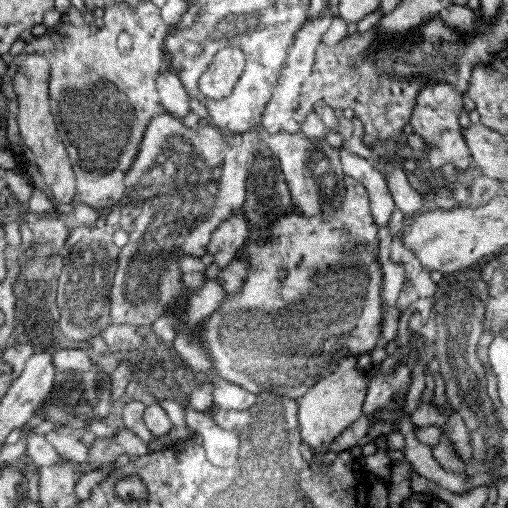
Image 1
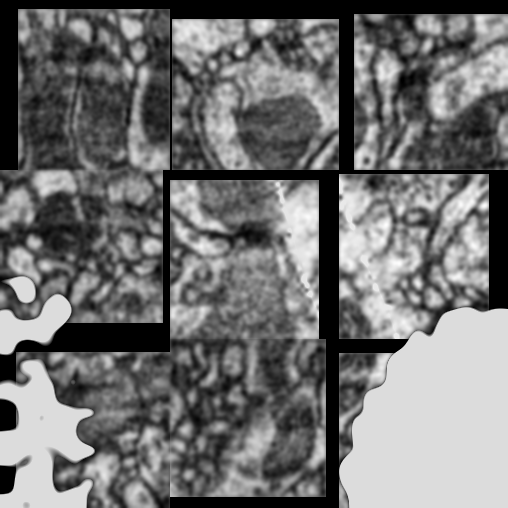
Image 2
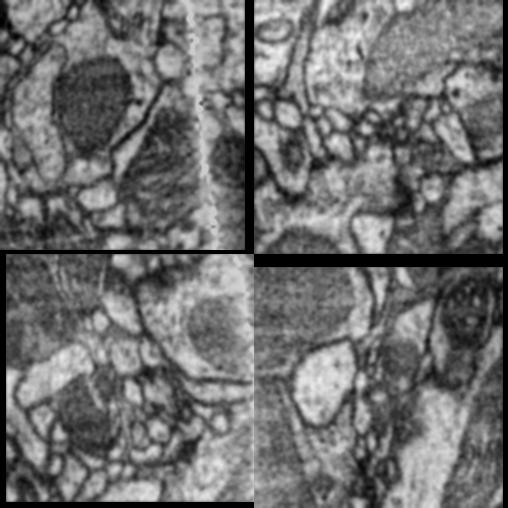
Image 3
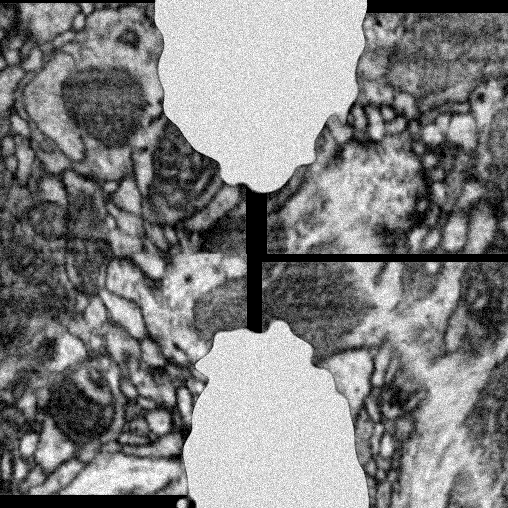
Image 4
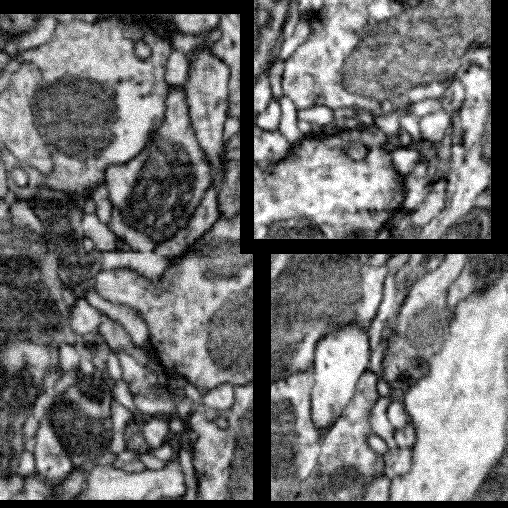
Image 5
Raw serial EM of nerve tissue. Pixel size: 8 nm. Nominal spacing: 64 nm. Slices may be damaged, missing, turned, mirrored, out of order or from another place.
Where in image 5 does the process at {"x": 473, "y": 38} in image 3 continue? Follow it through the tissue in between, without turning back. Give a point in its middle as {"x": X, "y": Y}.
{"x": 368, "y": 54}

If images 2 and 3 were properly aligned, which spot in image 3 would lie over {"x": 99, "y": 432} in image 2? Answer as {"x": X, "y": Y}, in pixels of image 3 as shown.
{"x": 411, "y": 68}

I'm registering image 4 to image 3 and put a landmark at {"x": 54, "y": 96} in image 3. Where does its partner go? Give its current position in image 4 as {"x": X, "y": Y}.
{"x": 67, "y": 99}

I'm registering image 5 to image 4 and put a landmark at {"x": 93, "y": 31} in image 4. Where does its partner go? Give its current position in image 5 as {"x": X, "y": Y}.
{"x": 64, "y": 43}

